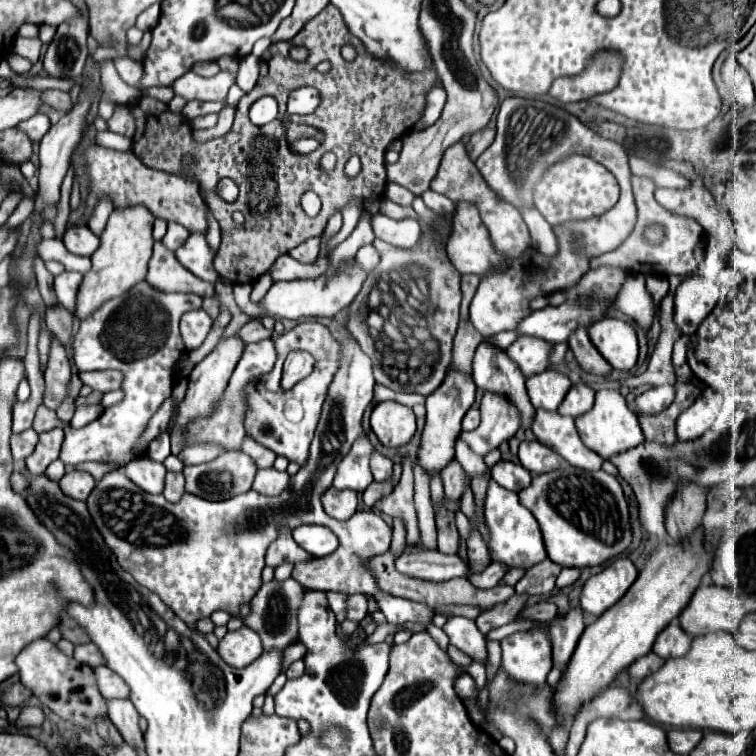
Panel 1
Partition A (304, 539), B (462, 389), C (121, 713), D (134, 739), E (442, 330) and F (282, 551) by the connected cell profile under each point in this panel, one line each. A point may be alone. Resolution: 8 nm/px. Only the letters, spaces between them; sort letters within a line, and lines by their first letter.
A
B
C D
E
F

